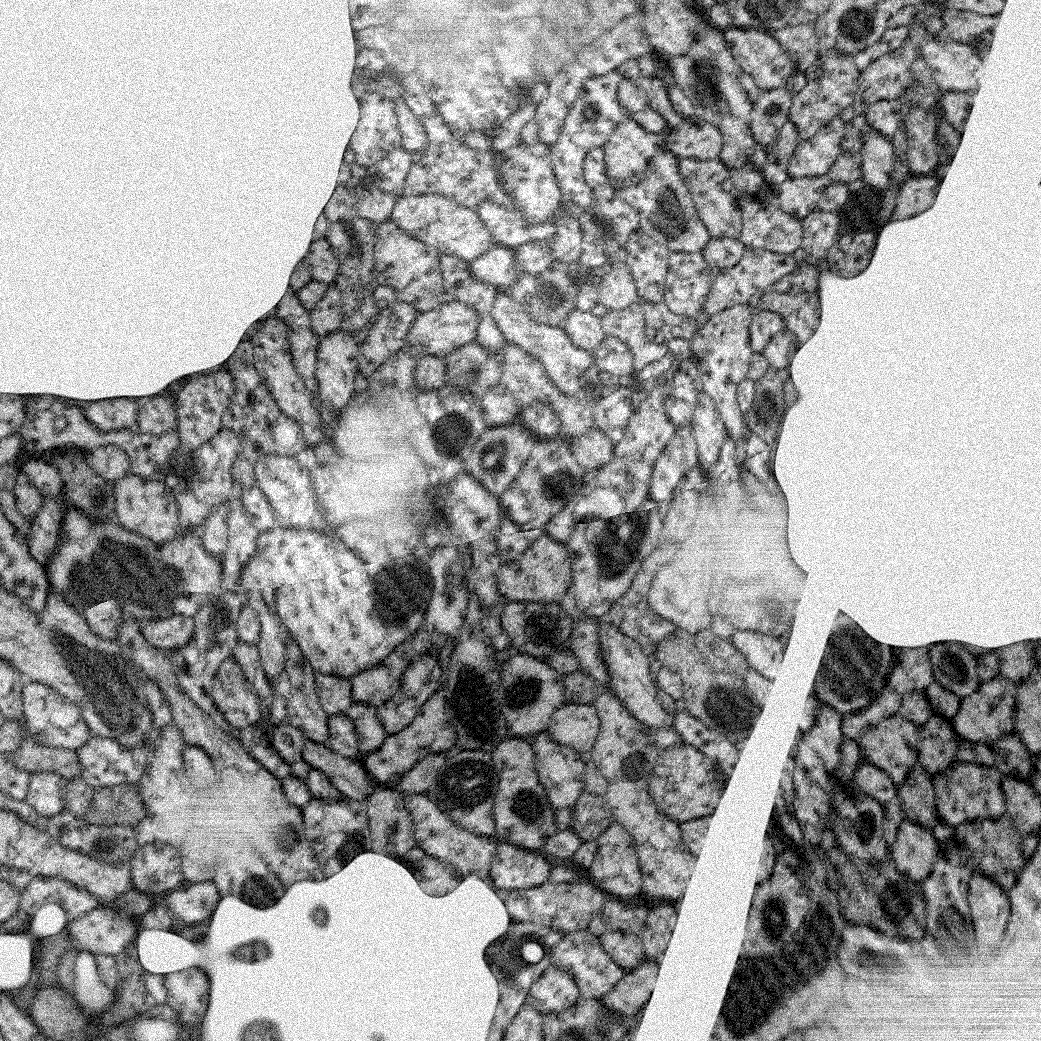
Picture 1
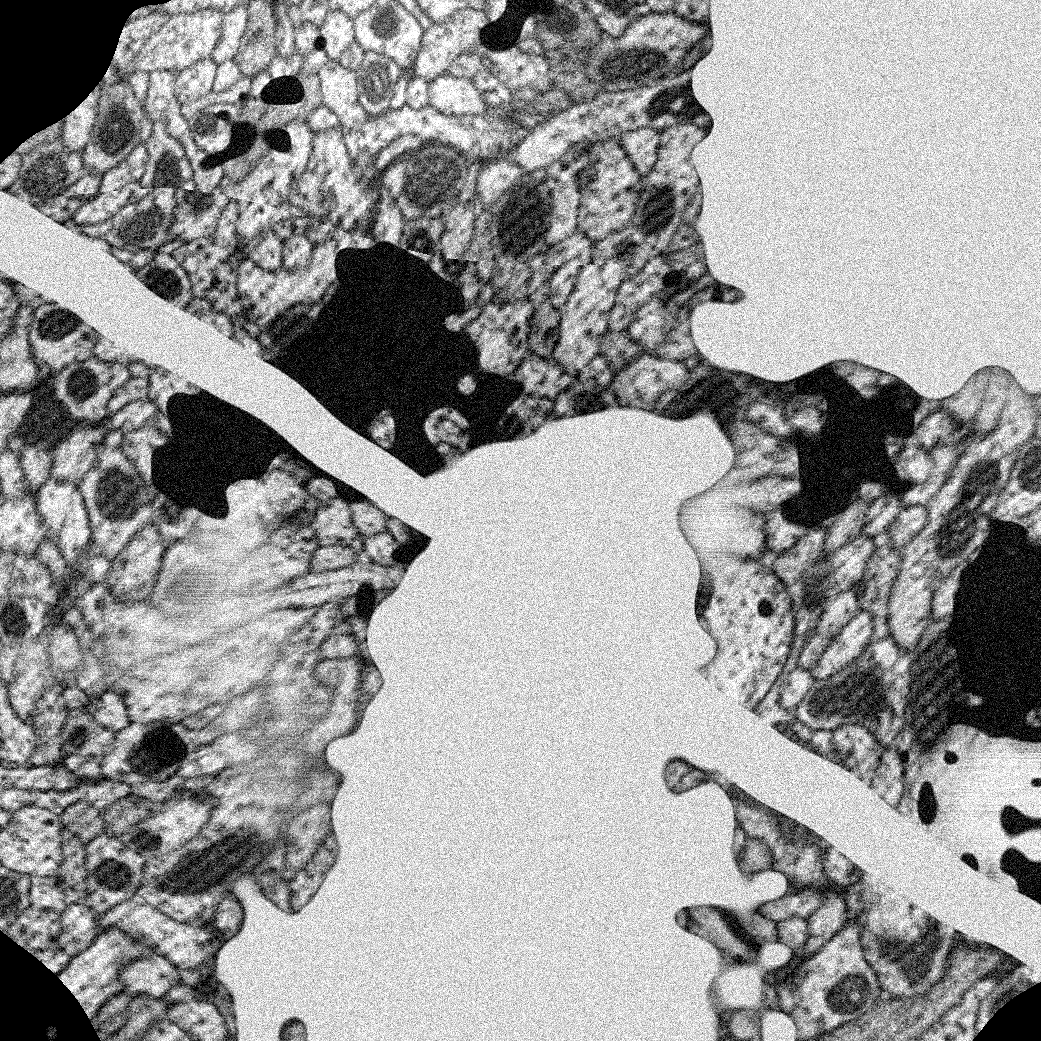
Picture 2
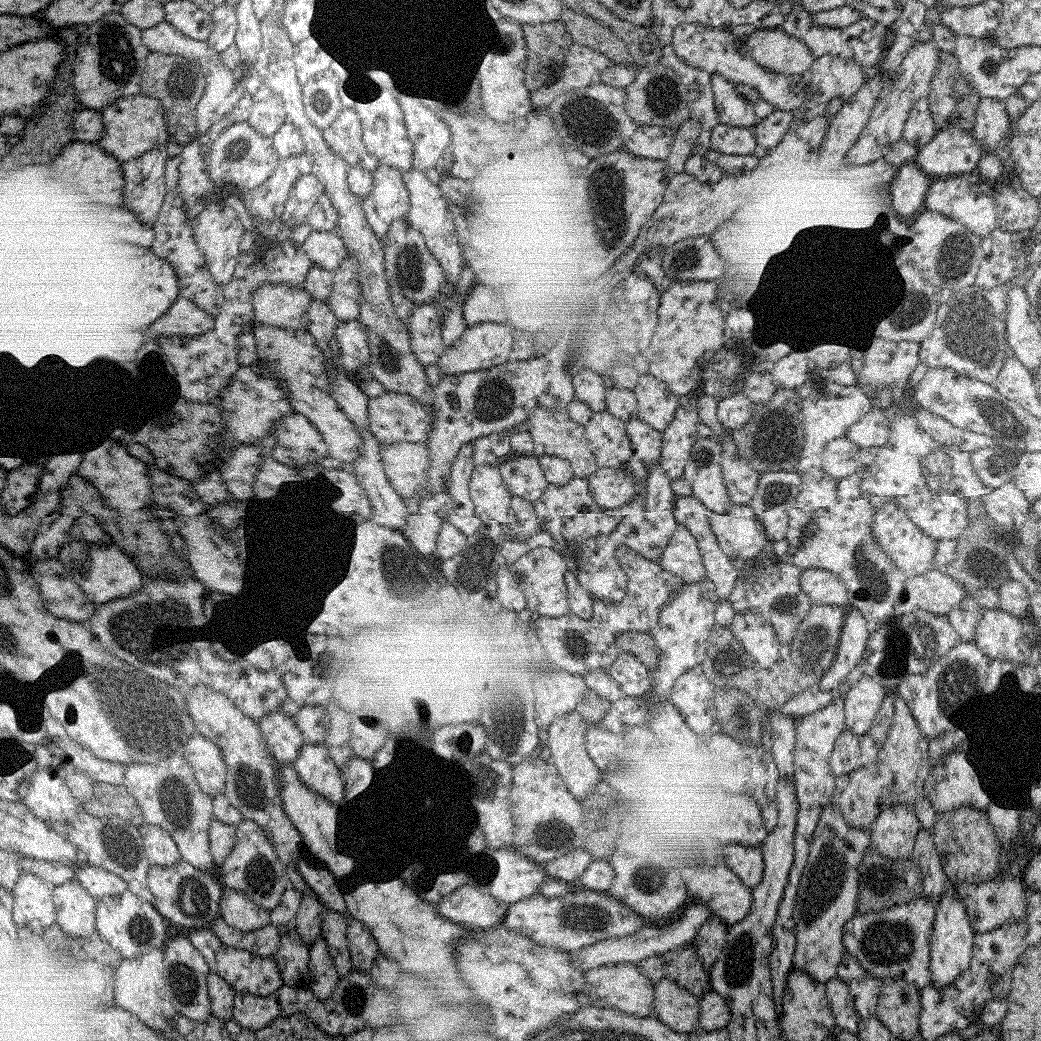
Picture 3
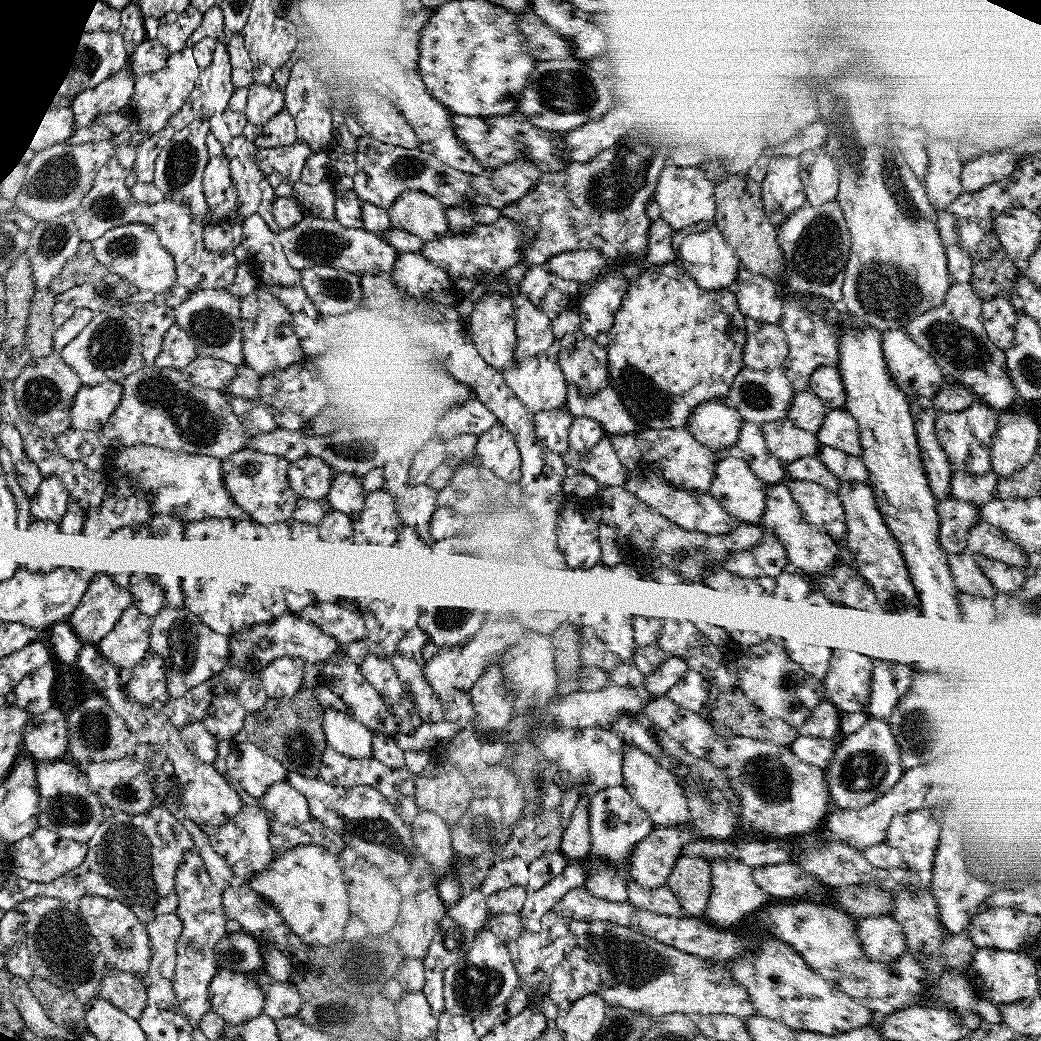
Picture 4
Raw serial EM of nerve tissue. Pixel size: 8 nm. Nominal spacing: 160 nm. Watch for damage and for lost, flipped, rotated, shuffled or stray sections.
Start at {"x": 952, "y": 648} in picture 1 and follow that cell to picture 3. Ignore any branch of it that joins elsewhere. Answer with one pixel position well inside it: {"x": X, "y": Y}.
{"x": 924, "y": 638}

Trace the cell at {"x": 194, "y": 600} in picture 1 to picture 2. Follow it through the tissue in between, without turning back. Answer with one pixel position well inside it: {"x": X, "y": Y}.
{"x": 765, "y": 812}

